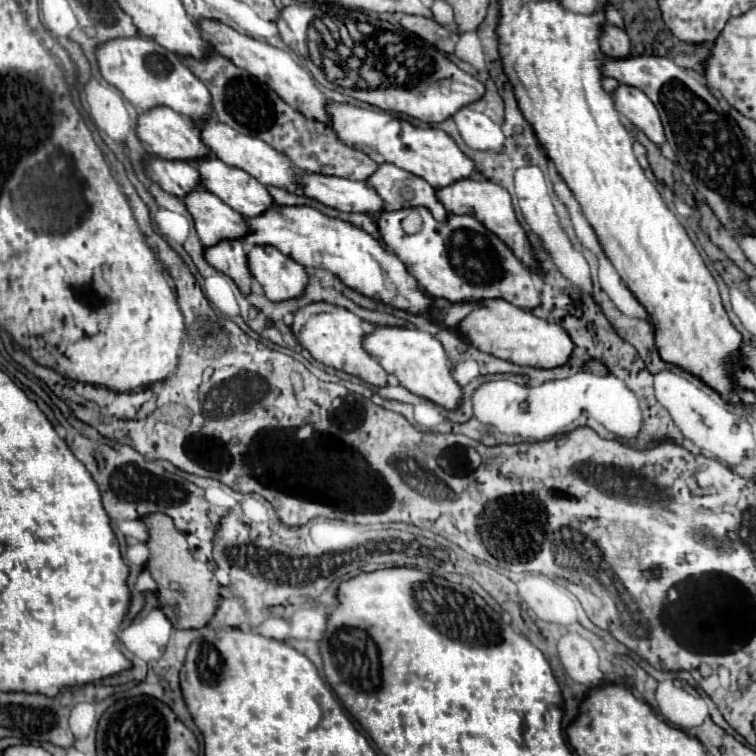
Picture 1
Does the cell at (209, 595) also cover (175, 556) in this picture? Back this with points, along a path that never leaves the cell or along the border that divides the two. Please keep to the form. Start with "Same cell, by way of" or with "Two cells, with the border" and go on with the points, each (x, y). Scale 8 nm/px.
Same cell, by way of (185, 580)

